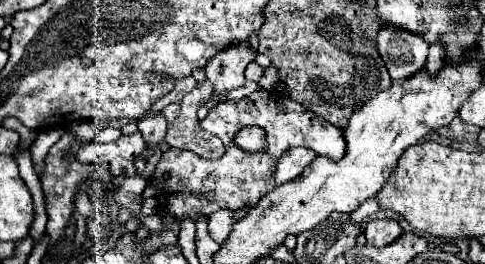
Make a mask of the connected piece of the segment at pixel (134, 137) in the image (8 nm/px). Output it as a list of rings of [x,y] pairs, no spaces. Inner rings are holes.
[[[140,131],[130,135],[122,134],[114,143],[92,141],[86,143],[78,153],[82,163],[102,163],[112,175],[134,175],[136,157],[144,151],[146,145]]]

